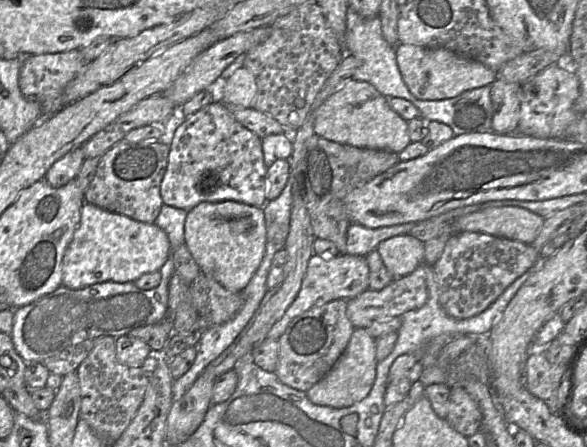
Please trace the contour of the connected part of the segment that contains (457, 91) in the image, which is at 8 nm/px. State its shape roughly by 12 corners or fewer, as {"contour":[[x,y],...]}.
{"contour":[[399,43],[396,61],[419,100],[491,86],[496,71],[443,48]]}

